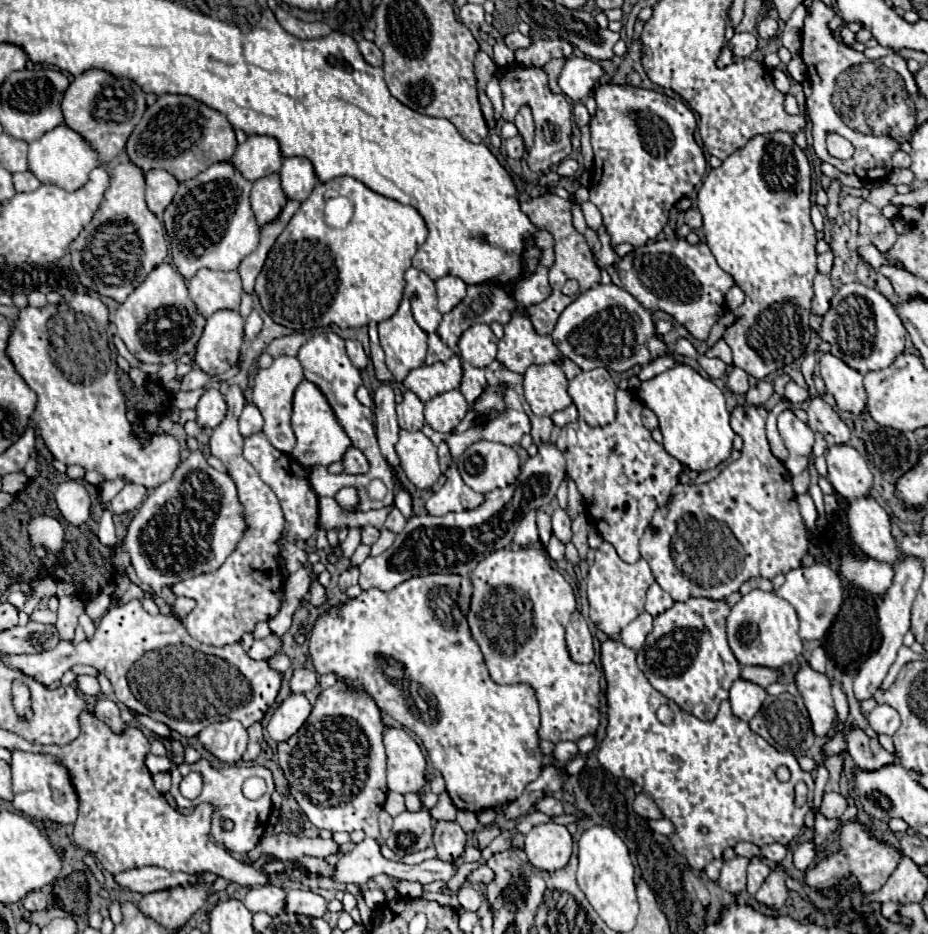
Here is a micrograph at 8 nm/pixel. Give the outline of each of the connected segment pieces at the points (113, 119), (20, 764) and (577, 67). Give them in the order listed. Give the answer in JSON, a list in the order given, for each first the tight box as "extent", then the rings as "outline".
[{"extent":[62,69,146,165],"outline":[[[90,69],[78,75],[70,83],[62,99],[64,125],[82,135],[82,139],[96,151],[98,161],[102,165],[110,163],[120,151],[124,151],[124,145],[136,123],[142,119],[144,109],[146,109],[144,93],[134,81],[114,77],[98,69]]]},{"extent":[12,751,78,825],"outline":[[[12,751],[12,805],[22,815],[42,821],[42,823],[56,823],[68,825],[74,823],[78,815],[78,797],[74,795],[74,787],[70,783],[70,773],[66,767],[58,763],[52,755],[34,755],[24,751]]]},{"extent":[558,57,604,103],"outline":[[[570,57],[562,69],[558,83],[562,87],[562,93],[578,103],[592,93],[602,75],[604,71],[598,61],[592,61],[588,57]]]}]

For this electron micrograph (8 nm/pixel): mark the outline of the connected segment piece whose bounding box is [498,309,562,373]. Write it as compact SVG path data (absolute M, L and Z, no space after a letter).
M518 309L512 315L512 321L504 325L504 339L498 343L498 361L516 373L524 373L532 363L534 365L544 365L544 363L552 363L554 359L558 359L558 355L562 355L558 351L558 347L554 347L554 341L548 335L538 335L532 327L532 323L522 315L522 311Z

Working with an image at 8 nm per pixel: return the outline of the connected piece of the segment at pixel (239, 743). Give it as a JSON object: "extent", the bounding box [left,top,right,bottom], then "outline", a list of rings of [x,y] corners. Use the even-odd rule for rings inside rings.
{"extent":[198,721,248,765],"outline":[[[218,721],[198,733],[198,741],[204,745],[208,753],[212,753],[218,761],[234,765],[242,761],[246,751],[248,733],[238,721]]]}

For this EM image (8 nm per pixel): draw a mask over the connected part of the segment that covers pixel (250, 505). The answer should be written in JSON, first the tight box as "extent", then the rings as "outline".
{"extent":[170,387,284,647],"outline":[[[230,387],[230,391],[226,393],[226,405],[228,405],[226,417],[212,431],[210,443],[208,443],[210,453],[224,463],[230,479],[238,487],[238,499],[240,499],[240,503],[244,507],[244,523],[246,523],[244,535],[242,535],[240,543],[236,545],[234,553],[224,561],[224,565],[220,569],[216,569],[212,573],[202,573],[202,575],[196,575],[196,577],[190,577],[190,579],[184,579],[184,581],[178,581],[178,583],[170,585],[170,589],[172,589],[172,593],[176,597],[190,597],[190,599],[196,601],[196,607],[184,619],[184,627],[188,629],[188,633],[194,639],[198,639],[200,643],[214,645],[214,647],[224,647],[224,645],[230,645],[230,643],[238,643],[244,633],[254,631],[256,623],[272,619],[280,611],[282,589],[284,589],[282,557],[280,557],[280,545],[278,545],[278,541],[284,537],[284,515],[282,515],[282,509],[280,509],[280,503],[278,503],[278,497],[274,495],[274,491],[258,477],[254,467],[242,457],[244,437],[238,433],[238,415],[242,413],[244,403],[246,401],[244,401],[242,391],[238,387]]]}

